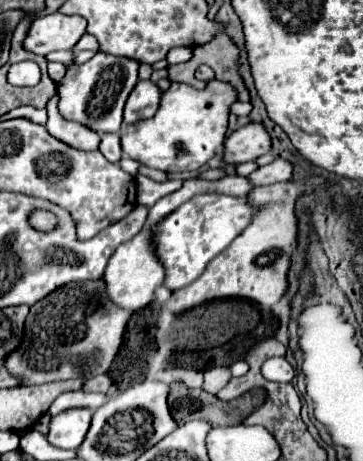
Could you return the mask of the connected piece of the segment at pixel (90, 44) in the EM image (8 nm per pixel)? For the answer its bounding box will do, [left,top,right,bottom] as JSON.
[73,34,99,52]

